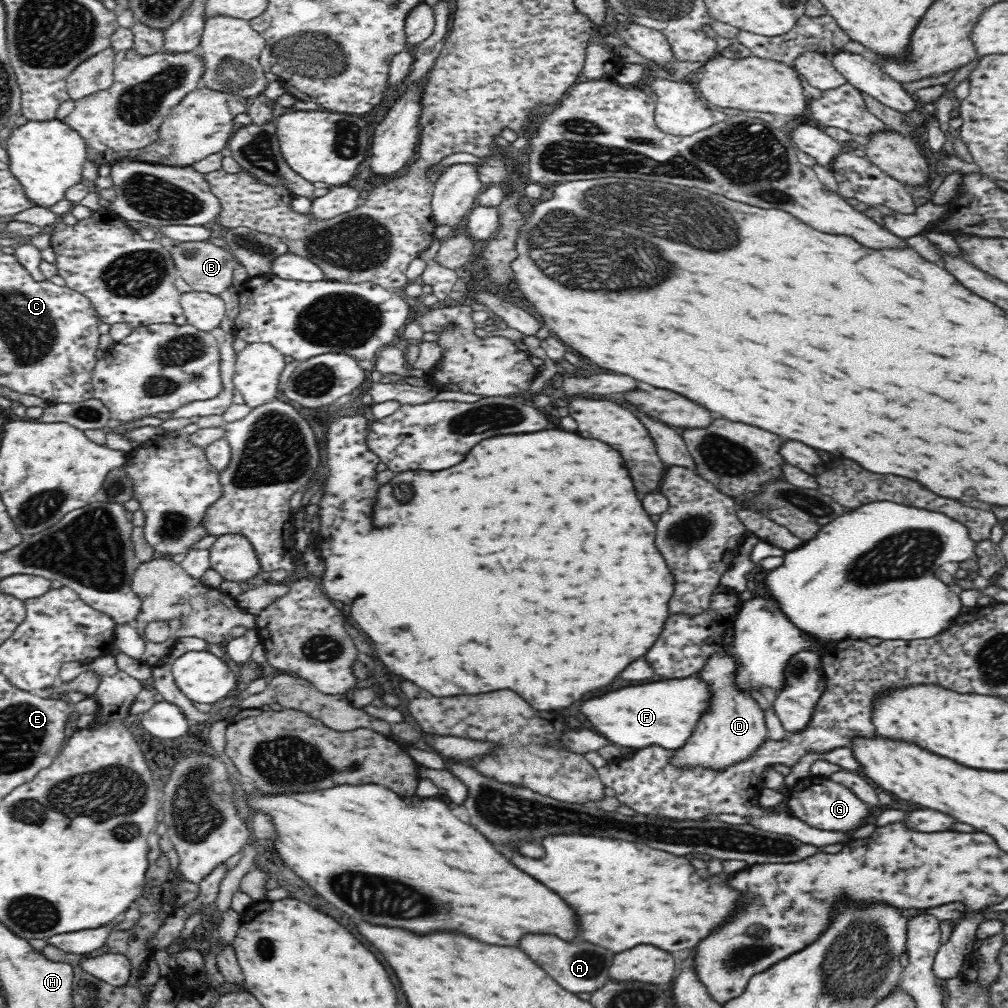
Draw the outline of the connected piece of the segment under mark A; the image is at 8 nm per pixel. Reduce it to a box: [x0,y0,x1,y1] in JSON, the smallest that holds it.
[520,936,614,992]

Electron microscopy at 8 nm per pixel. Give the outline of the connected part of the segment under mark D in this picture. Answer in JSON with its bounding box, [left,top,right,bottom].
[670,648,768,771]

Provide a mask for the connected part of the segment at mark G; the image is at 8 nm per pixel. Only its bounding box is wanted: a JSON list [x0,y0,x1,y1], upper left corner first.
[785,775,878,832]

